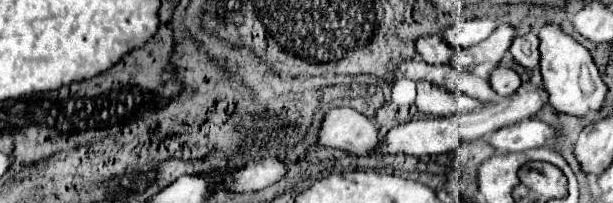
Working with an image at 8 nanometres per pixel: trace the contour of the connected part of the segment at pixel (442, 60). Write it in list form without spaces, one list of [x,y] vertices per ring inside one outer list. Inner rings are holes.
[[[429,34],[429,36],[421,36],[415,40],[415,50],[423,56],[425,62],[429,64],[447,64],[453,58],[453,48],[449,48],[449,44],[445,44],[445,40],[441,40],[437,34]]]

